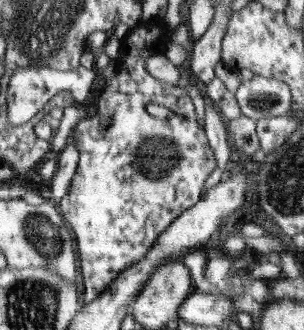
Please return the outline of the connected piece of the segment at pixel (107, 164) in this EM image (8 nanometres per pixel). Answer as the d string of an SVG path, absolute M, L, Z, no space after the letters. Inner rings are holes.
M141 20L120 41L115 75L94 105L95 114L90 119L82 119L75 128L76 136L70 139L80 152L79 162L67 192L59 201L59 208L77 235L84 283L81 303L87 304L108 291L126 268L145 259L145 253L174 219L201 200L204 183L217 167L214 150L196 120L196 109L188 93L180 85L172 87L161 82L146 69L145 62L150 56L165 53L166 45L171 42L168 29L163 21ZM150 103L167 107L175 114L163 119L152 116L146 110Z

